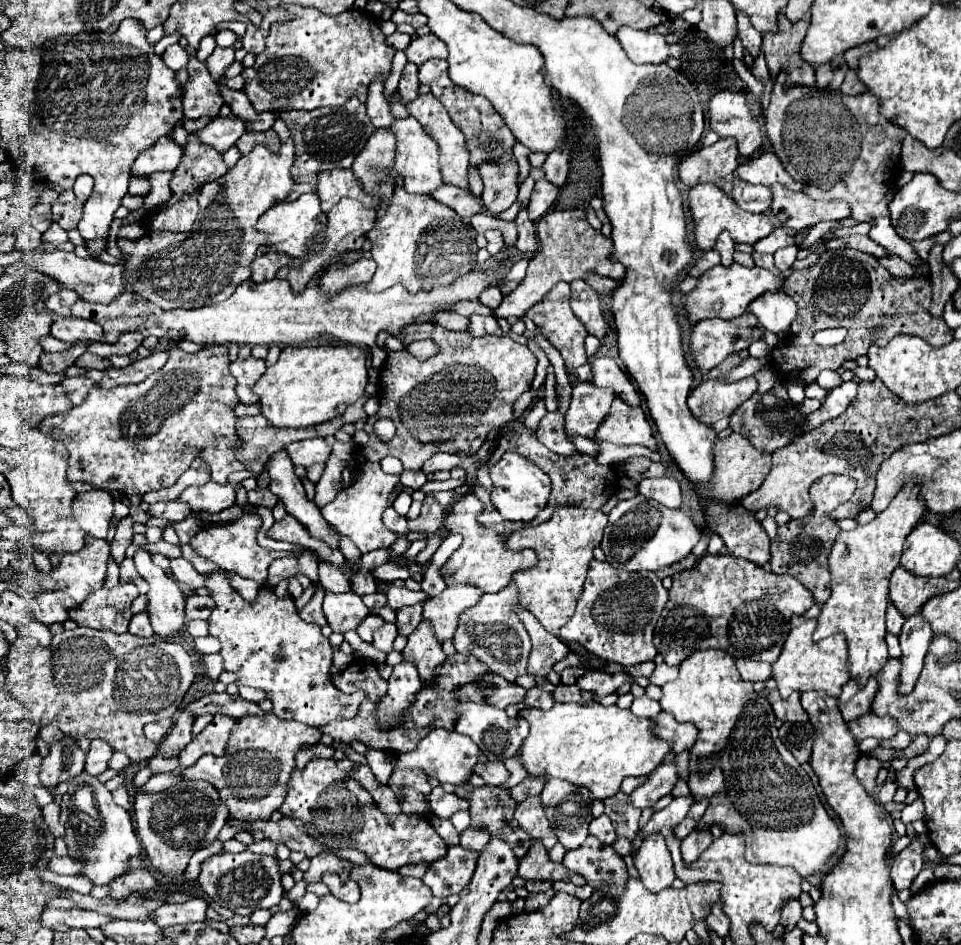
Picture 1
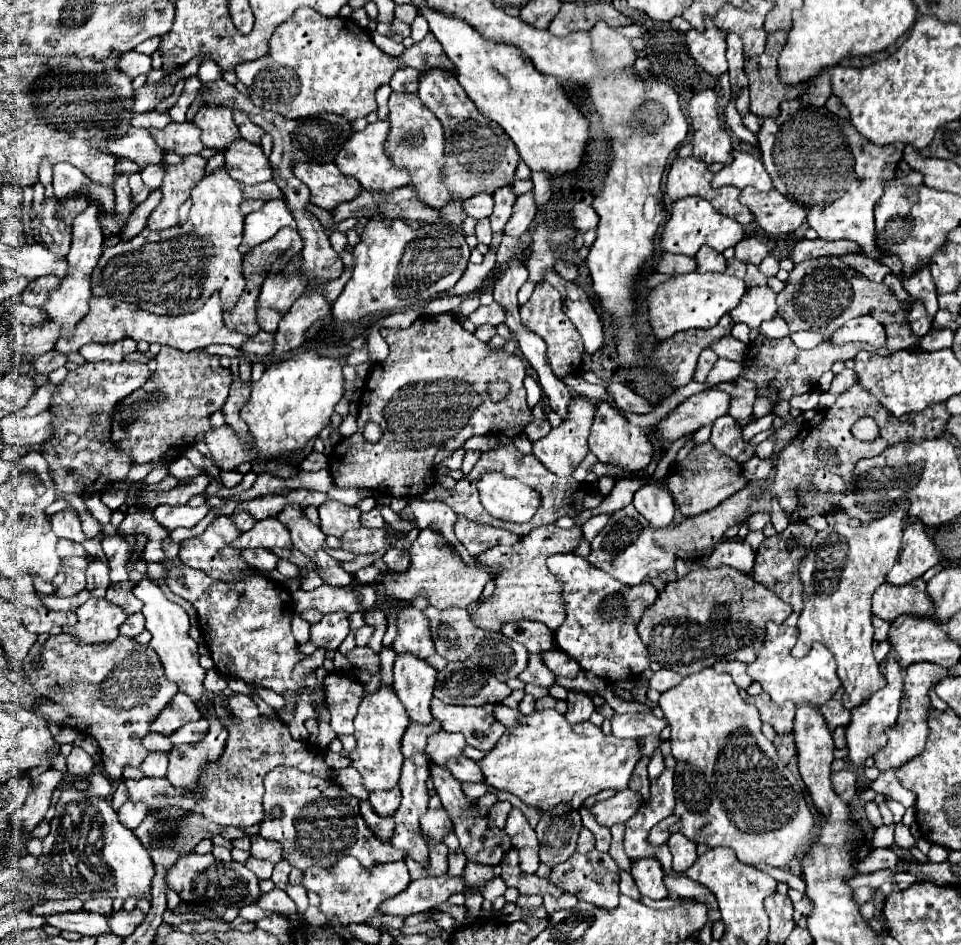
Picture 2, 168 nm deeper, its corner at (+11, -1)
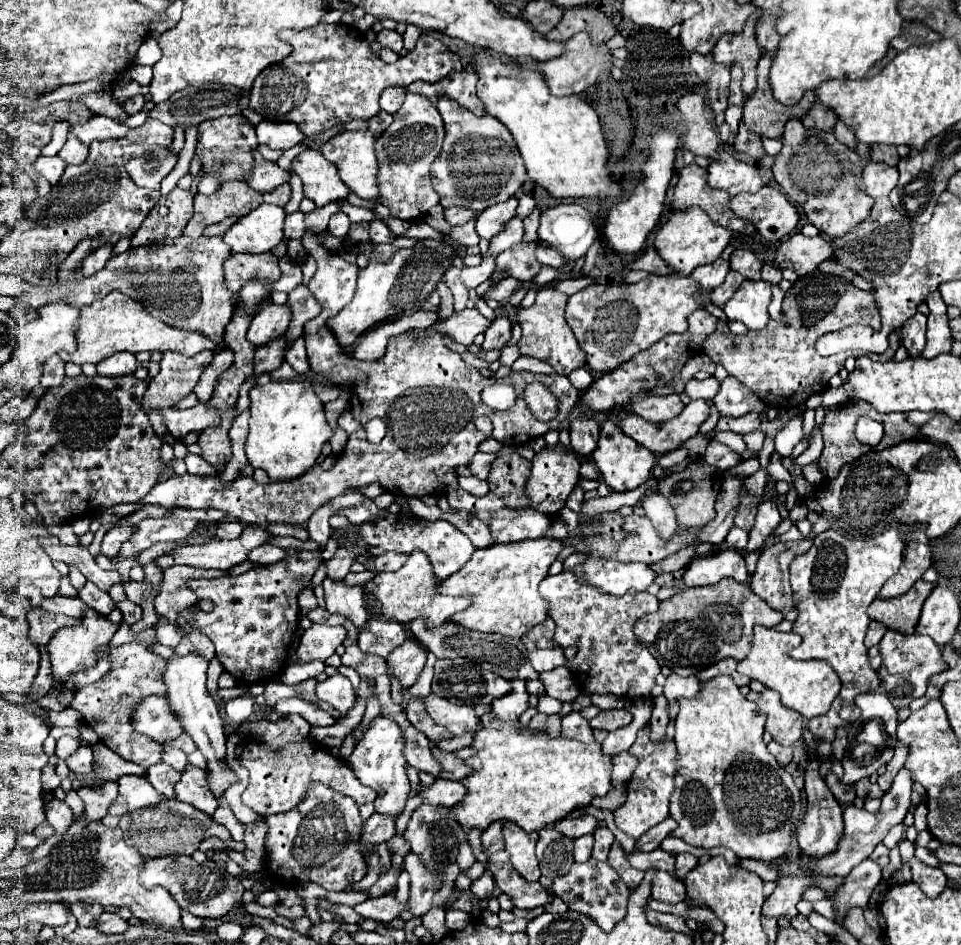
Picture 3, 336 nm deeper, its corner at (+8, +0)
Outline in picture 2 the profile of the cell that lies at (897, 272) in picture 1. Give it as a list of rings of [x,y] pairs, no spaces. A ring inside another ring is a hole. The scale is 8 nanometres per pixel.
[[[863,252],[847,254],[847,256],[843,256],[843,262],[847,262],[847,266],[851,266],[851,270],[855,270],[855,272],[859,272],[859,274],[875,280],[875,282],[881,282],[891,272],[889,266],[875,262],[873,258],[865,256]]]

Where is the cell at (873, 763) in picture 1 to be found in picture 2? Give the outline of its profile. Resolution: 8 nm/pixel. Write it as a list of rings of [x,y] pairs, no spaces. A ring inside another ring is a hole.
[[[841,770],[831,776],[833,790],[835,790],[835,794],[839,794],[839,798],[843,798],[843,802],[849,802],[857,794],[855,782],[857,782],[857,776],[849,770]]]

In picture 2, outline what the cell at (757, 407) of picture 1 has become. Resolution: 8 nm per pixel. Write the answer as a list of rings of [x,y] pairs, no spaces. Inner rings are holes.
[[[729,414],[715,420],[709,442],[721,454],[727,454],[729,458],[733,458],[739,464],[747,462],[747,458],[751,458],[753,456],[753,450],[755,450],[753,446],[749,446],[749,442],[743,440],[741,428],[737,426],[737,422]]]

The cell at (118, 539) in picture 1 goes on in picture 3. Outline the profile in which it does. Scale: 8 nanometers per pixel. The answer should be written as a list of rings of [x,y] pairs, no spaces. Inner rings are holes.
[[[86,581],[84,589],[78,593],[78,597],[92,609],[96,609],[102,615],[108,615],[114,609],[114,603],[106,591],[96,587],[92,581]]]

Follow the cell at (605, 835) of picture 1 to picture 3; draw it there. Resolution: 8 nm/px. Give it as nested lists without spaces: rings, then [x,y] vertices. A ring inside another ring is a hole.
[[[582,835],[580,839],[574,841],[574,859],[578,863],[588,861],[592,857],[592,845],[594,845],[594,837],[592,835]]]

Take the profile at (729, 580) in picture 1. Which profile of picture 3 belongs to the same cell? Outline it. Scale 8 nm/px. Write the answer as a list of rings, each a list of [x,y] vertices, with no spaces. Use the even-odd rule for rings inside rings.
[[[722,579],[718,585],[690,587],[678,597],[662,601],[656,613],[650,613],[636,623],[634,633],[642,643],[648,645],[650,653],[660,665],[670,667],[678,675],[698,675],[714,661],[726,657],[734,657],[738,661],[746,659],[752,649],[754,625],[758,623],[764,627],[774,627],[782,619],[782,611],[770,609],[766,601],[752,593],[746,583]]]

